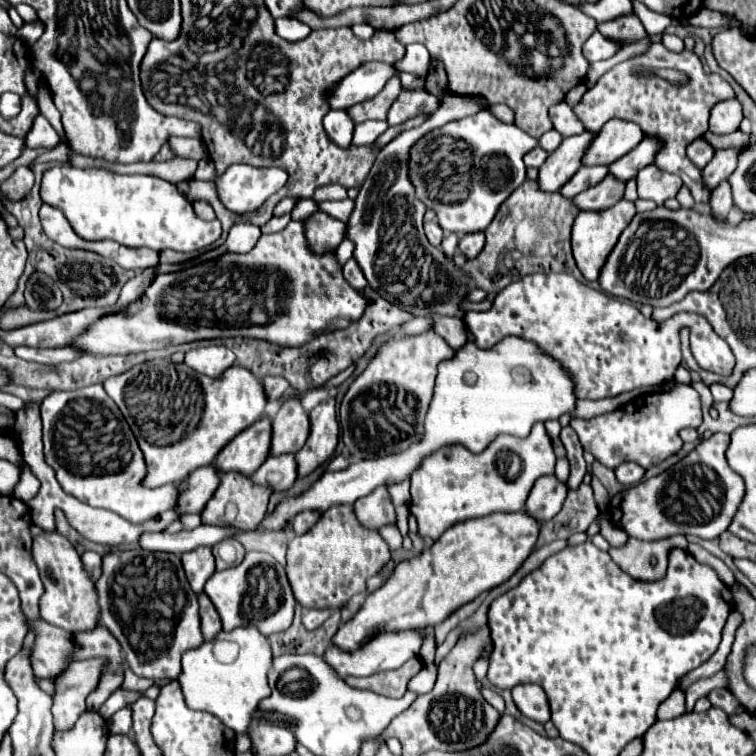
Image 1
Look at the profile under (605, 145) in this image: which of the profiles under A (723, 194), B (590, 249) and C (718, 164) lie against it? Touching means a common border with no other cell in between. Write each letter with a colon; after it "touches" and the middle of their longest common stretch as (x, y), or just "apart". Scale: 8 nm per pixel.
A: apart
B: apart
C: apart

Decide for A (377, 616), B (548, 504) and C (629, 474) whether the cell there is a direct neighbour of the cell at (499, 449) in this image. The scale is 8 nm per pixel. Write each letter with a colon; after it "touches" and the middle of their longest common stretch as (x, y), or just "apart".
A: touches (478, 517)
B: touches (533, 486)
C: apart

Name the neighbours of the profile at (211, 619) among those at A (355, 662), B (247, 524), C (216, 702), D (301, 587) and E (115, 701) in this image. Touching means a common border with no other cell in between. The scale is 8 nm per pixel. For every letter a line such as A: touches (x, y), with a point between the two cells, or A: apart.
A: apart
B: apart
C: touches (214, 637)
D: apart
E: apart

